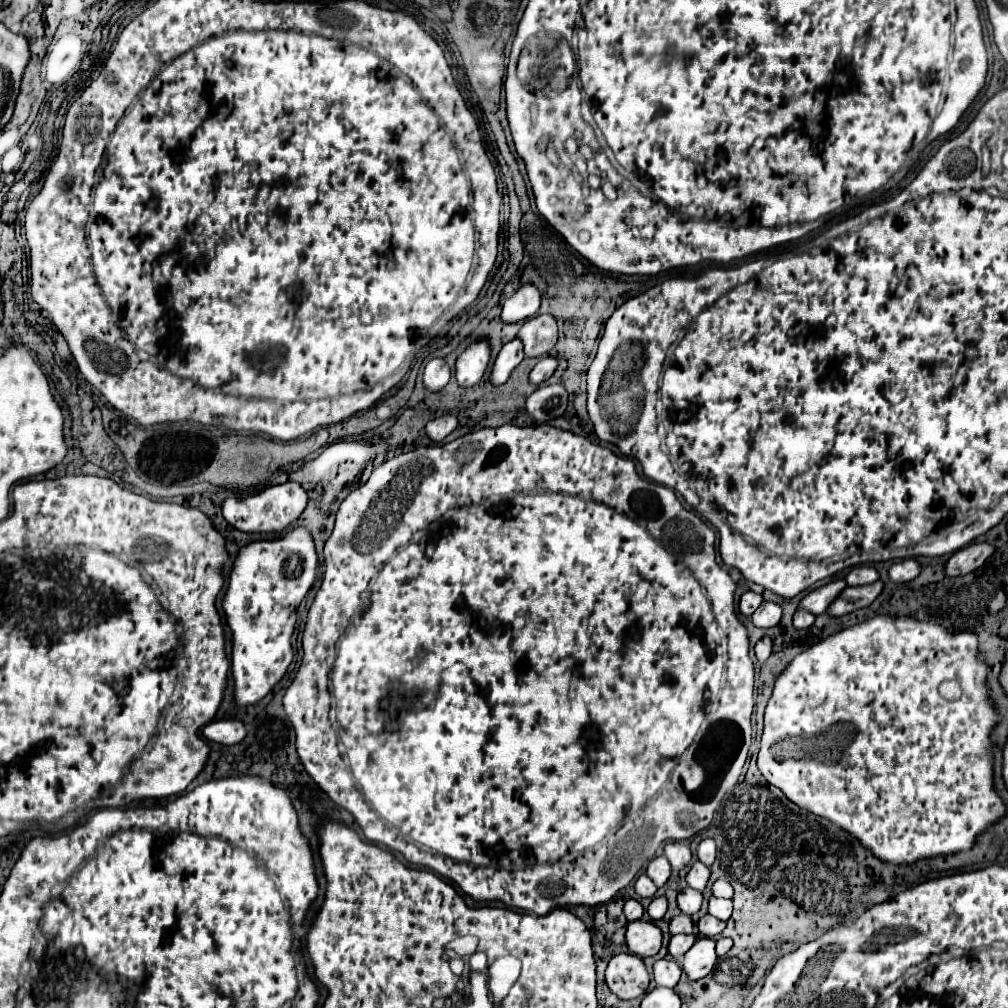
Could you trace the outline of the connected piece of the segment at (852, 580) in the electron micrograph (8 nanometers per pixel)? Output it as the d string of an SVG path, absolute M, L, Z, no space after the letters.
M856 566L846 574L848 586L864 586L864 584L872 584L876 580L878 580L878 572L872 566Z

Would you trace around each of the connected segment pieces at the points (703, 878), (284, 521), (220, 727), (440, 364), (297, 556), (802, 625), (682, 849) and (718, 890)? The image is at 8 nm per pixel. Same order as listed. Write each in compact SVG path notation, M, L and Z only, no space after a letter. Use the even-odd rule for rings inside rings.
M694 862L688 876L686 876L686 882L688 882L690 888L702 892L706 888L708 878L710 878L710 868L706 868L702 862Z
M286 482L286 484L278 484L278 486L268 486L266 490L244 496L244 498L226 498L222 504L222 516L226 518L226 522L230 526L234 526L242 532L276 536L300 518L306 504L308 504L306 490L296 482Z
M214 720L202 728L202 736L210 742L220 744L238 744L246 736L246 726L242 720Z
M434 358L426 364L424 368L424 386L430 392L440 392L448 382L450 382L450 368L446 364L446 360Z
M300 526L276 538L276 542L252 542L240 548L222 602L226 622L232 628L232 674L238 704L258 702L286 674L294 658L290 640L296 608L315 582L316 564L313 538Z
M796 610L796 614L794 614L794 628L796 630L806 630L806 628L810 628L814 624L814 620L816 620L814 614L810 614L806 610Z
M678 840L678 842L666 842L664 856L668 858L668 862L670 862L670 866L674 870L682 870L682 868L686 868L690 864L692 852L690 852L690 848L688 848L686 842Z
M716 880L716 882L712 884L712 894L714 894L714 896L720 896L720 898L732 898L734 890L732 890L730 882L726 882L726 880Z

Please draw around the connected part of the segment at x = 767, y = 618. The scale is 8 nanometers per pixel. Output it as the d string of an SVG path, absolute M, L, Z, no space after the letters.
M764 602L752 616L752 624L758 626L758 628L772 628L780 622L780 616L782 616L782 610L778 604L774 602Z

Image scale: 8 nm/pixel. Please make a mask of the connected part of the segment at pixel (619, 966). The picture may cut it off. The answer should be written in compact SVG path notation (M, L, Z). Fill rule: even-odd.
M616 954L606 966L606 984L622 1000L644 996L650 984L650 974L636 954Z

